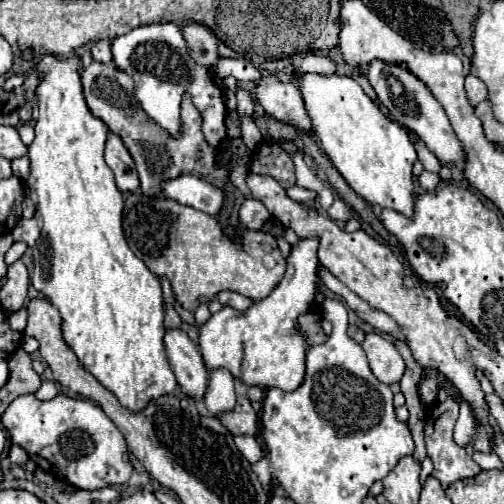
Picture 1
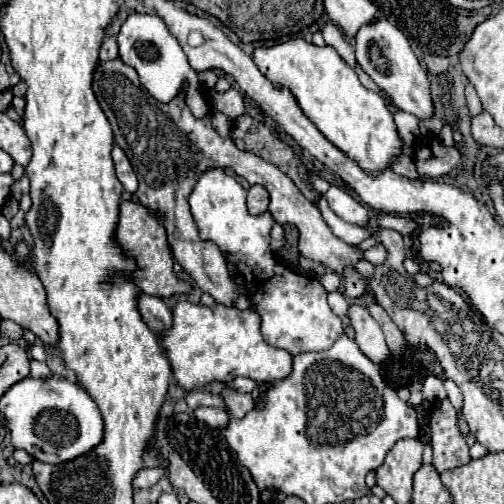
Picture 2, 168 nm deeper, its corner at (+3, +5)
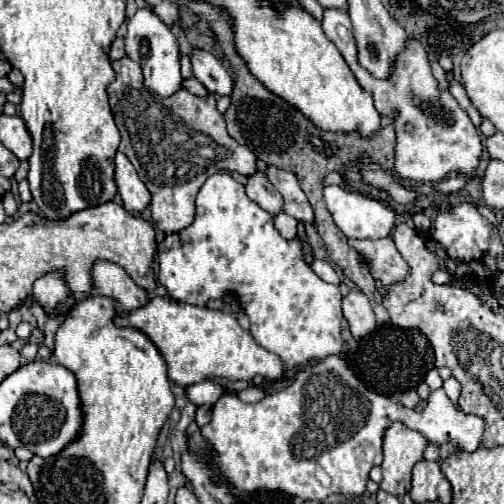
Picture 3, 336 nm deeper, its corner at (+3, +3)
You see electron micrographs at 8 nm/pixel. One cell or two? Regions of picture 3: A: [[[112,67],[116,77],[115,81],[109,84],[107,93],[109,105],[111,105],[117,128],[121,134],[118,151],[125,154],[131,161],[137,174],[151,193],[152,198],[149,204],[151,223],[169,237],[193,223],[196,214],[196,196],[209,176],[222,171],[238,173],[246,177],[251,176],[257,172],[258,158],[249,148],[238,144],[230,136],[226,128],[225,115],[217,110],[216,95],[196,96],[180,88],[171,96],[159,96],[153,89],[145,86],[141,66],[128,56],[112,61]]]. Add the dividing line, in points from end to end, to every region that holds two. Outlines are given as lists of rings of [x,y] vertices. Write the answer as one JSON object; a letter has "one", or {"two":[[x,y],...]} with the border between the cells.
{"A":"one"}

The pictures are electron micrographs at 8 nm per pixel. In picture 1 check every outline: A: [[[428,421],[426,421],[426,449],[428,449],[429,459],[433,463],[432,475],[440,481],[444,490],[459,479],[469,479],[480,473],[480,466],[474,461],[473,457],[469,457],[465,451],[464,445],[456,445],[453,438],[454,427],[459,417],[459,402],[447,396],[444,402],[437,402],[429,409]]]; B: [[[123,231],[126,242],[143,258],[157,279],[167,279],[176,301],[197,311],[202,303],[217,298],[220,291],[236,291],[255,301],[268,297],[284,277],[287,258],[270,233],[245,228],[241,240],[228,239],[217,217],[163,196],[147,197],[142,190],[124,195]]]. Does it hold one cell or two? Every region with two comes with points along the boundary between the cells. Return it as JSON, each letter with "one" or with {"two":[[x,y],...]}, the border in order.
{"A":"one","B":"one"}

